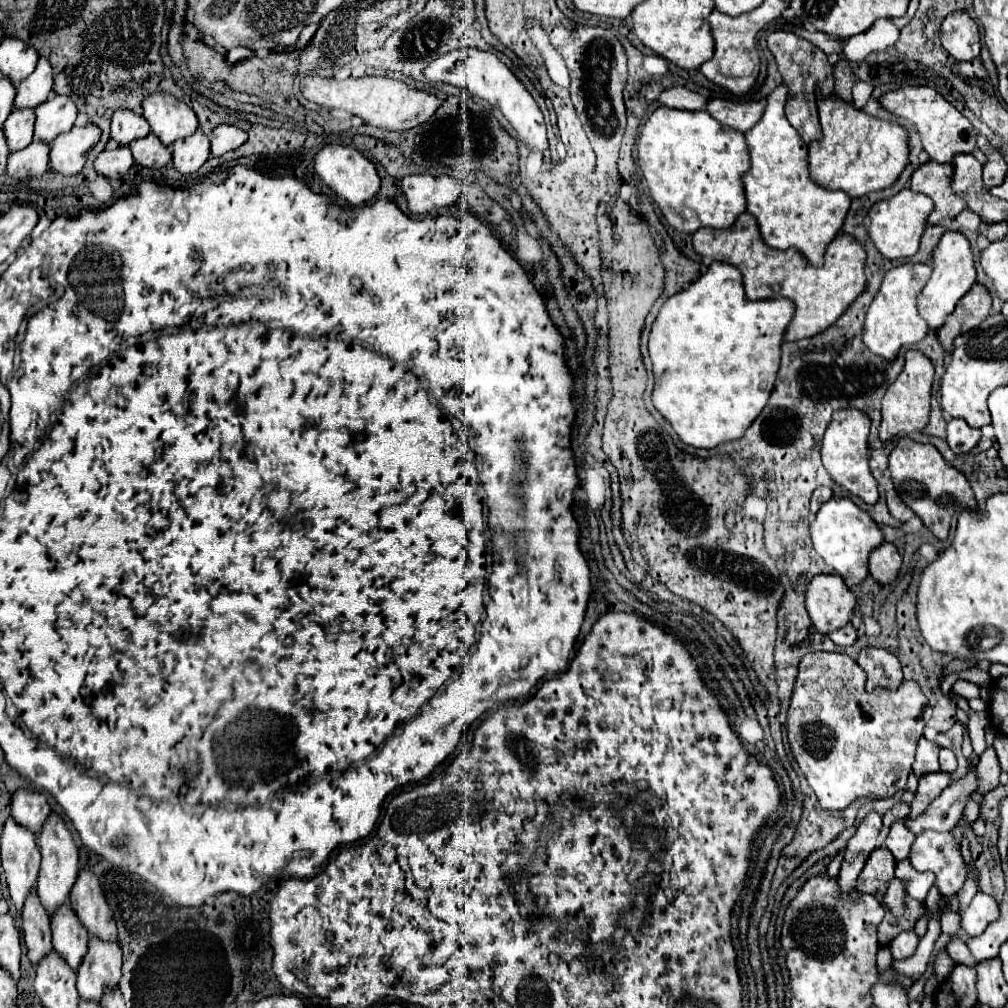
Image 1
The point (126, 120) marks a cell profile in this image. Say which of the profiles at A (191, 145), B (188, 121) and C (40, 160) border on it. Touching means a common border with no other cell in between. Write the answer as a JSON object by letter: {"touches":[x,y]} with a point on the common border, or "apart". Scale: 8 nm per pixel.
{"A":"apart","B":{"touches":[146,121]},"C":"apart"}

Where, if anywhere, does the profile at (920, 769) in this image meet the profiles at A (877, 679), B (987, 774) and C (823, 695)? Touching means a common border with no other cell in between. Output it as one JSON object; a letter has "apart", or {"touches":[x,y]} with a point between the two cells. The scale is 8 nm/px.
{"A":"apart","B":"apart","C":{"touches":[915,755]}}

